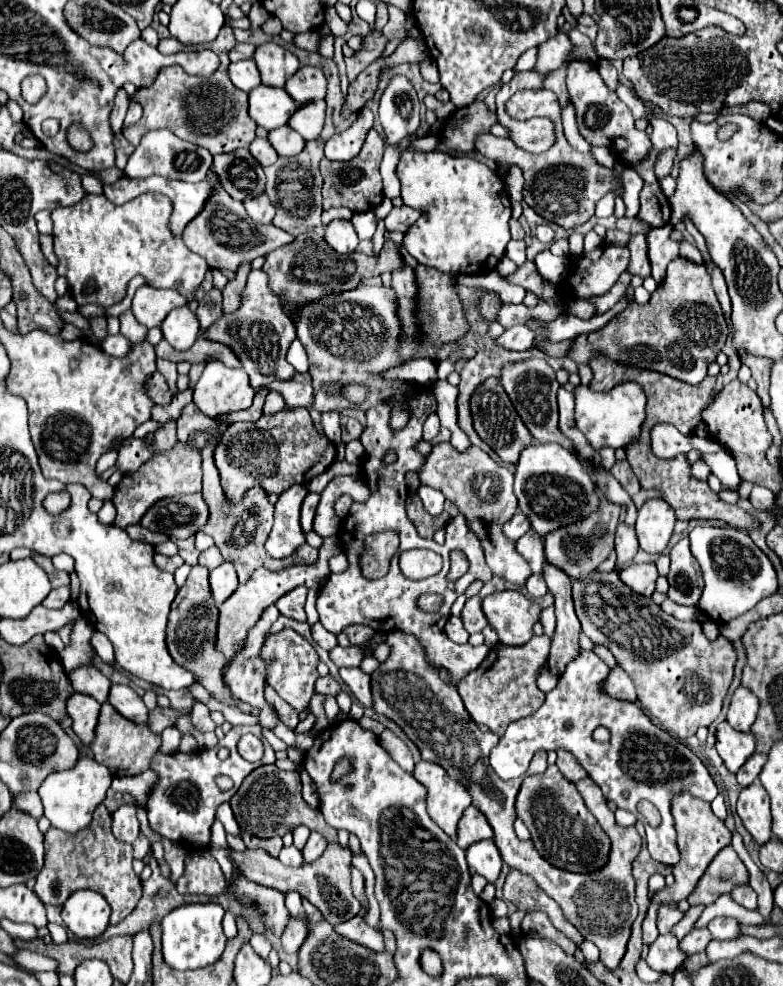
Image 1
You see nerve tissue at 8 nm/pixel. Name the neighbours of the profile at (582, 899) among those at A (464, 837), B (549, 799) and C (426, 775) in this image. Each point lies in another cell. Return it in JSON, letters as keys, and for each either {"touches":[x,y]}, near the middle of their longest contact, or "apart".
{"A":{"touches":[486,818]},"B":{"touches":[601,829]},"C":{"touches":[451,777]}}

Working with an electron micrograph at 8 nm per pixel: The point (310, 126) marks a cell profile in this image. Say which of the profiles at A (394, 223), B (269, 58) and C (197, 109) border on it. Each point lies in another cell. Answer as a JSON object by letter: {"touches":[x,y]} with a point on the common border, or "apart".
{"A":"apart","B":"apart","C":"apart"}

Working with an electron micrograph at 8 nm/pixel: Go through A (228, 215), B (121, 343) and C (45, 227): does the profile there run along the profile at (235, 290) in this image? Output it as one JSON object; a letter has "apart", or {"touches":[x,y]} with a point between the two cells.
{"A":{"touches":[241,264]},"B":"apart","C":"apart"}

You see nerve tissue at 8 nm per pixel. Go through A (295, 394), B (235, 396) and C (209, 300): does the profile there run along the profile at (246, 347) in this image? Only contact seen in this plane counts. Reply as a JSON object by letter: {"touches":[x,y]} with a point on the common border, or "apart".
{"A":{"touches":[277,380]},"B":{"touches":[248,379]},"C":{"touches":[212,323]}}

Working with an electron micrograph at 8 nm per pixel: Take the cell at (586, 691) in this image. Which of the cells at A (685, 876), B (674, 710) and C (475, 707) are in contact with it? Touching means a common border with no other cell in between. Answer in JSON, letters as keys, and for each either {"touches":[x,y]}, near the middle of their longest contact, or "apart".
{"A":{"touches":[674,821]},"B":{"touches":[663,729]},"C":{"touches":[524,717]}}

